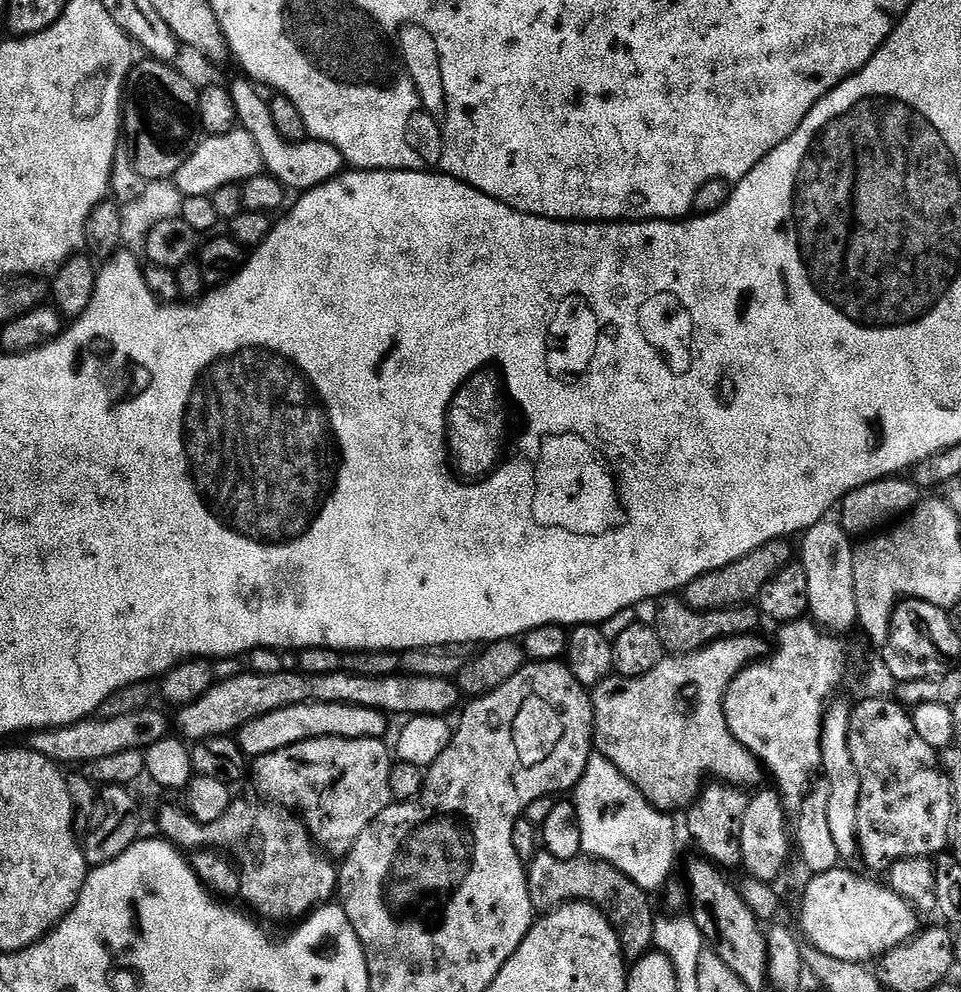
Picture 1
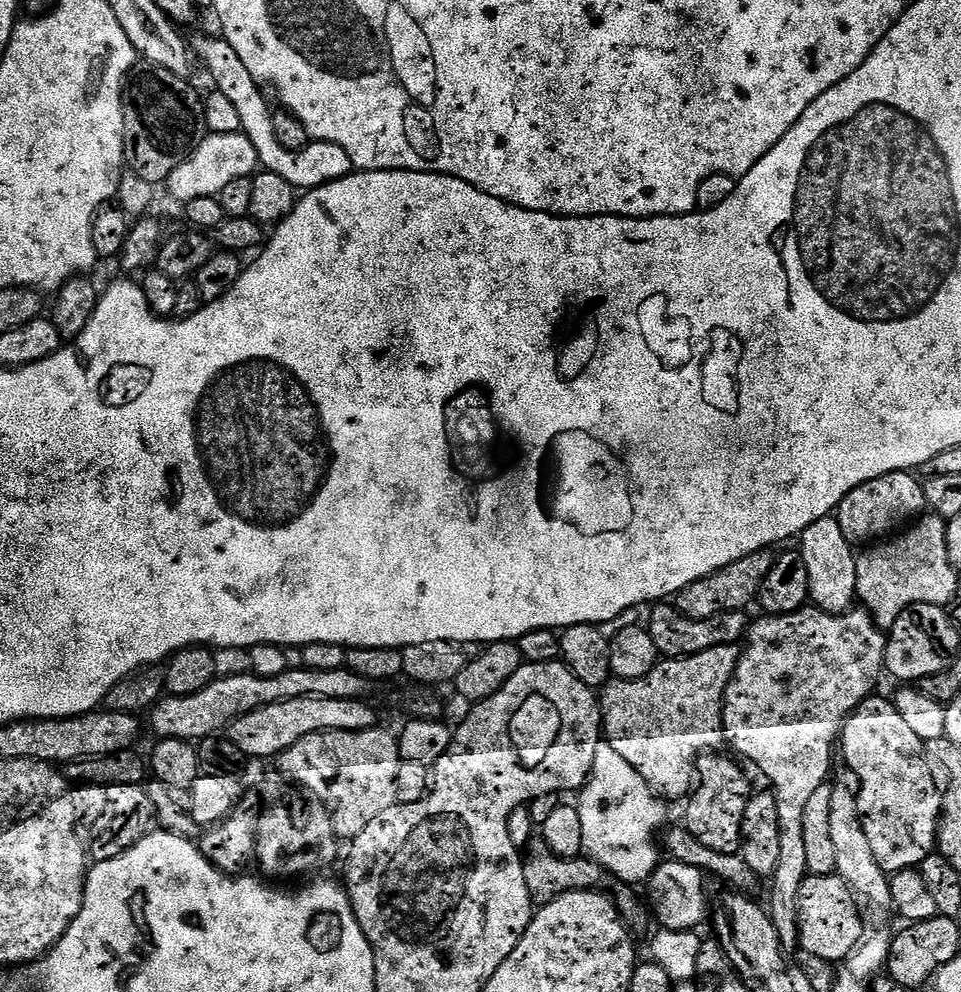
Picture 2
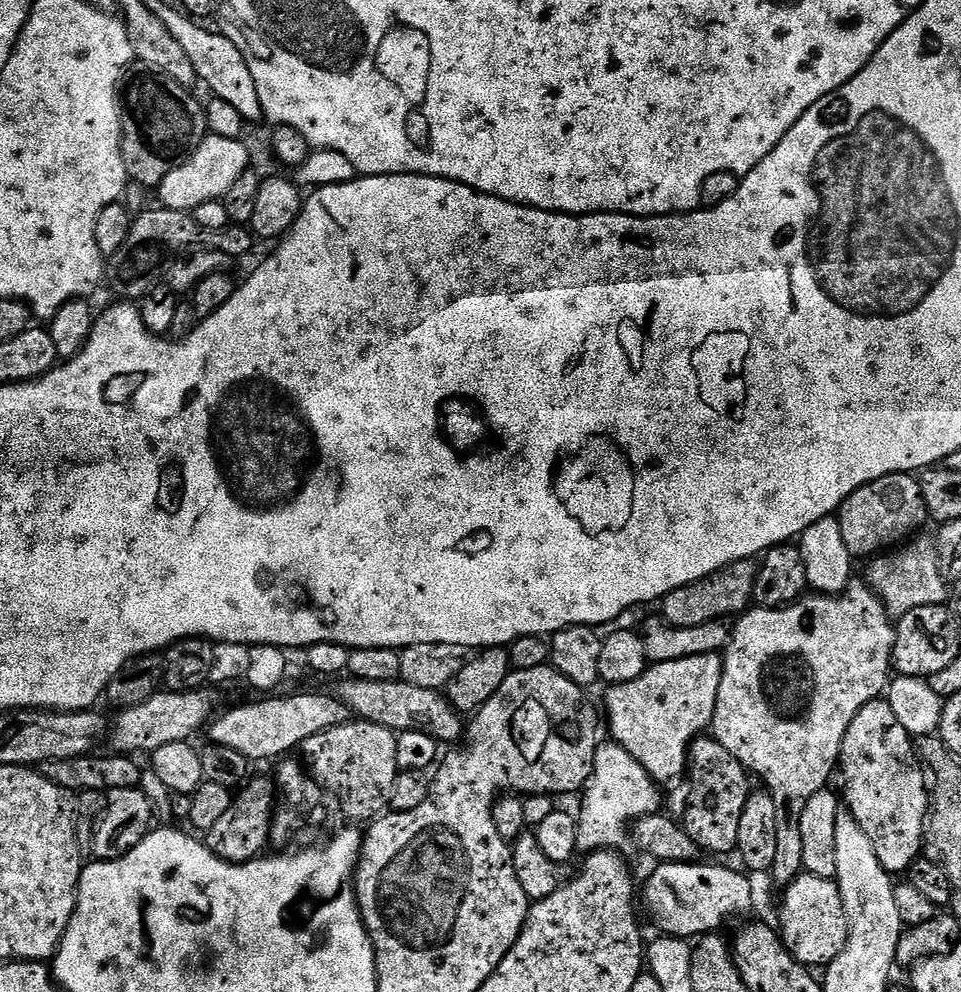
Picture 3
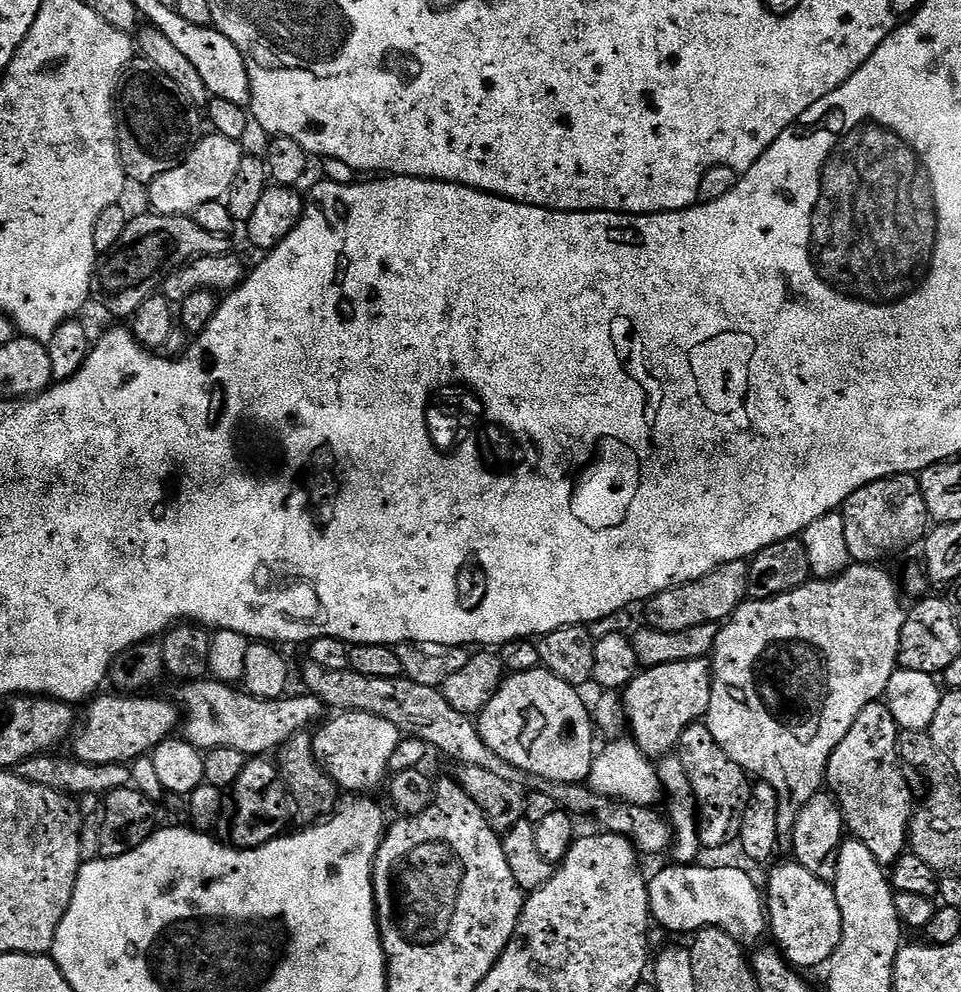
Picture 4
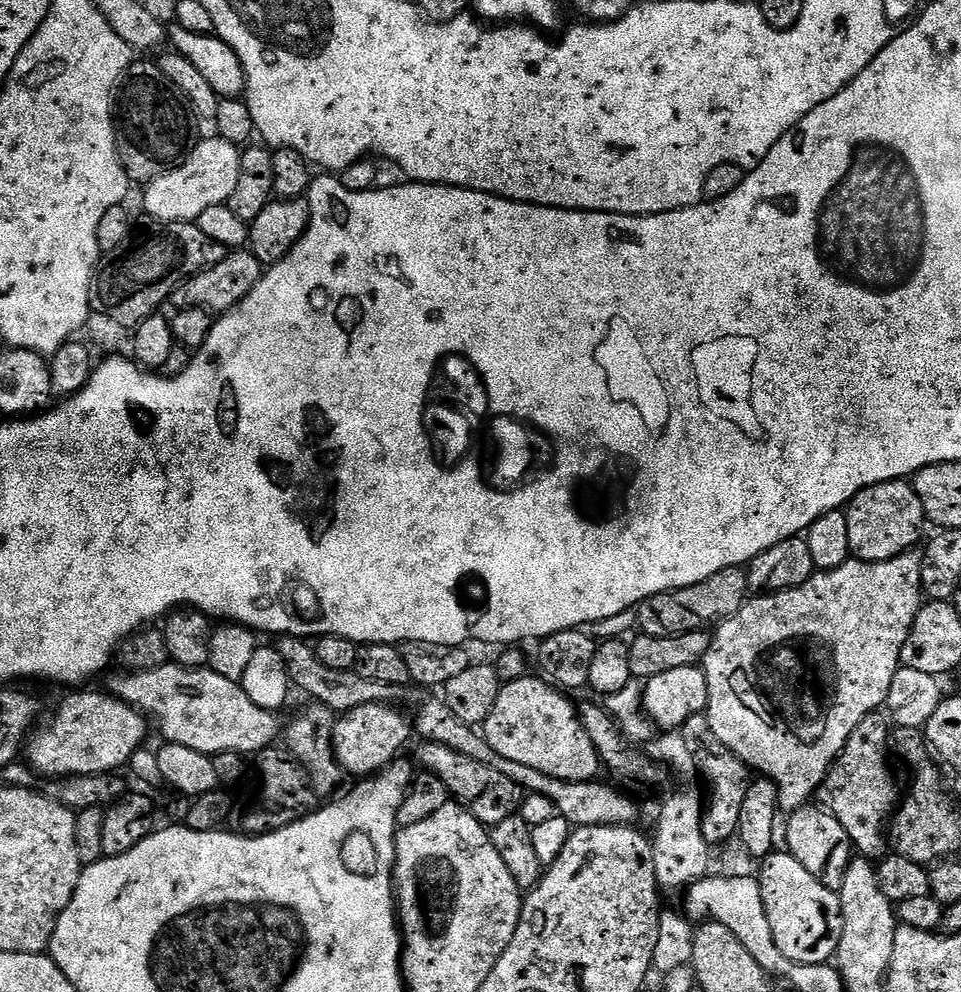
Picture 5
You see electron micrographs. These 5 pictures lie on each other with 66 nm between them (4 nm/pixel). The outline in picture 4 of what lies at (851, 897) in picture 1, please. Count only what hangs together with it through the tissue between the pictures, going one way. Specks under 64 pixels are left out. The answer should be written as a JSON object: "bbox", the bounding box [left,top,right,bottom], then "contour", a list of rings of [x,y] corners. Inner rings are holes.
{"bbox":[766,864,842,969],"contour":[[[780,864],[768,876],[766,915],[770,936],[797,969],[827,965],[842,938],[842,914],[838,910],[835,887],[829,881],[814,878],[801,864]]]}

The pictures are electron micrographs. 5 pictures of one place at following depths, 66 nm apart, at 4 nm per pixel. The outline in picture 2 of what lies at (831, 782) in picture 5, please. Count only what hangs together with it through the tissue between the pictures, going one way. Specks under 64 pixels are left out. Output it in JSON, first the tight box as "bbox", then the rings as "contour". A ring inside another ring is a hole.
{"bbox":[838,694,944,874],"contour":[[[873,694],[861,702],[855,712],[844,721],[844,727],[840,729],[838,748],[839,751],[844,751],[844,760],[848,763],[845,764],[847,771],[856,776],[858,814],[878,866],[882,866],[885,874],[901,872],[907,868],[919,869],[921,862],[937,851],[936,835],[944,810],[942,788],[941,785],[936,785],[937,773],[926,755],[926,744],[905,723],[891,699],[883,700],[880,694]]]}

